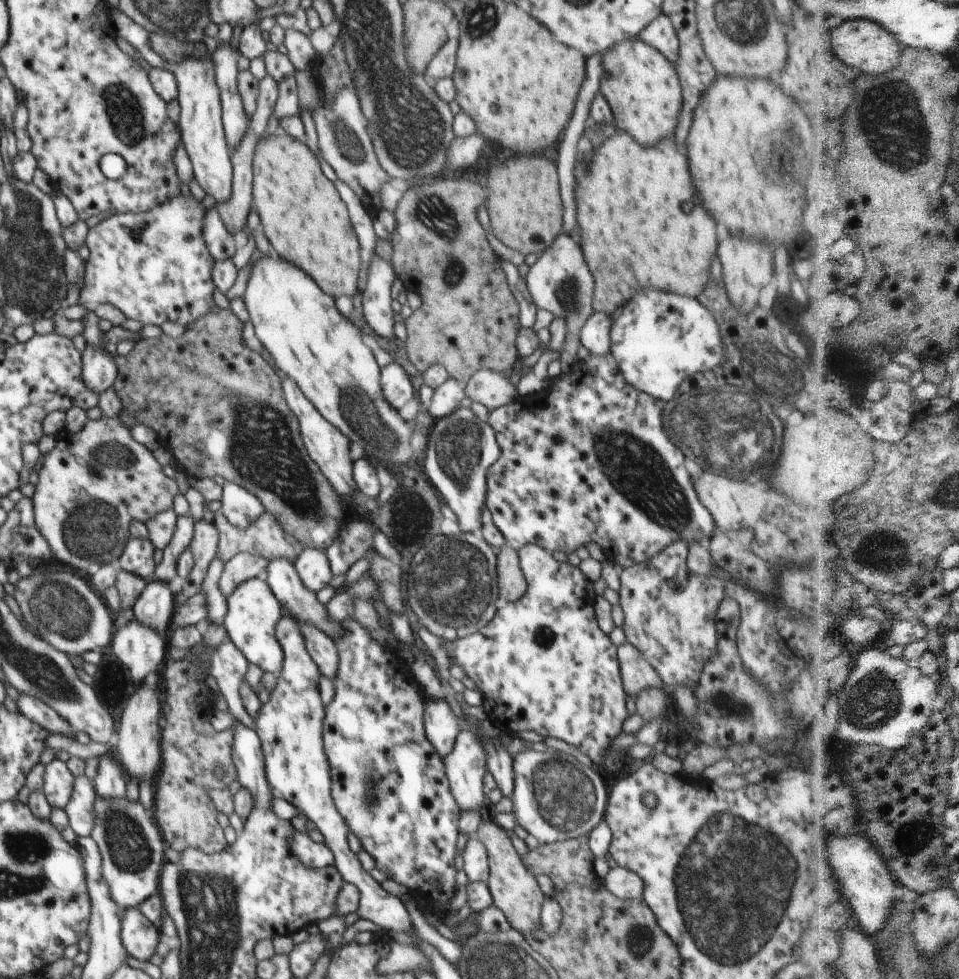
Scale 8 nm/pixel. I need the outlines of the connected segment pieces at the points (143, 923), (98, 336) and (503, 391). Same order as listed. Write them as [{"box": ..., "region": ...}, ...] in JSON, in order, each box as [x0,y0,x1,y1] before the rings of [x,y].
[{"box":[120,908,163,961],"region":[[[138,908],[120,911],[121,941],[127,954],[137,960],[149,961],[163,939],[160,929],[151,923]]]},{"box":[81,309,119,394],"region":[[[87,309],[81,332],[86,341],[86,348],[81,353],[83,382],[98,394],[113,386],[119,375],[116,357],[104,346],[105,332],[100,329],[99,320],[95,310]]]},{"box":[465,369,518,411],"region":[[[480,369],[465,387],[465,393],[470,400],[480,402],[493,411],[507,405],[518,397],[517,387],[500,373],[488,369]]]}]

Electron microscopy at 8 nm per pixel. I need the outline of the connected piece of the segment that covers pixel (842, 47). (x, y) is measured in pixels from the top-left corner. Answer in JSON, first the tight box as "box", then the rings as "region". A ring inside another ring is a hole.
{"box":[832,19,903,75],"region":[[[854,19],[838,22],[832,33],[835,53],[848,66],[859,68],[869,75],[883,75],[896,70],[901,65],[903,50],[900,41],[885,26],[870,19]]]}

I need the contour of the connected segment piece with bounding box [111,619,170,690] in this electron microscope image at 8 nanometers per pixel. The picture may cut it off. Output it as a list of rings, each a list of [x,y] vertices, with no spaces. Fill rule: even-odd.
[[[135,619],[125,628],[114,629],[112,652],[123,662],[138,690],[148,674],[158,674],[164,655],[169,652],[167,638]]]

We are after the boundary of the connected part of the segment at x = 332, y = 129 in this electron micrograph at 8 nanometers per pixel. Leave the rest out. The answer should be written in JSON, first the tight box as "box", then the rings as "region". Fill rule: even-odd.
{"box":[311,89,392,209],"region":[[[342,89],[335,94],[332,103],[326,103],[322,94],[320,98],[321,104],[311,116],[316,125],[322,158],[330,163],[337,177],[356,193],[364,206],[384,209],[379,199],[380,189],[392,178],[378,162],[358,95],[354,90]]]}

